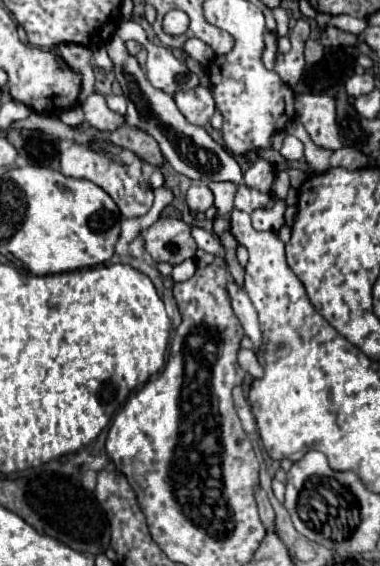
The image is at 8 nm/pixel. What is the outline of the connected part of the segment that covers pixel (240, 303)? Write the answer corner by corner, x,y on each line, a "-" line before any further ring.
234,282
228,284
228,292
230,292
234,314
238,316
240,324
244,328
244,334
254,342
254,352
260,354
260,350
262,350
262,332
260,332
260,326
258,326
256,310
254,310
248,294
244,292
244,288
236,286

